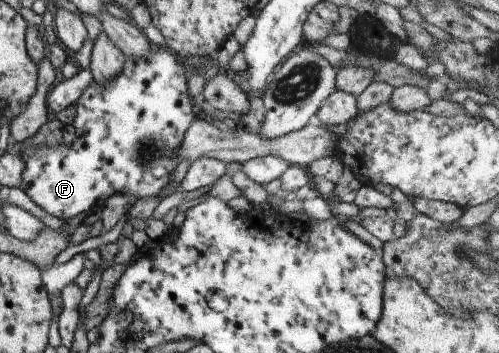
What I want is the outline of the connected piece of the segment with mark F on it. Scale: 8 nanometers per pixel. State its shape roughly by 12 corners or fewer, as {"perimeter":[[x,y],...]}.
{"perimeter":[[166,46],[75,101],[18,188],[62,220],[161,195],[196,118]]}

